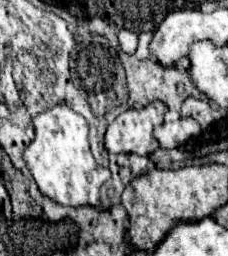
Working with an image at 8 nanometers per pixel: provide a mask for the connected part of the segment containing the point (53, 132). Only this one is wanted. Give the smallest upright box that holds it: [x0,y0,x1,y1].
[24,101,110,207]

